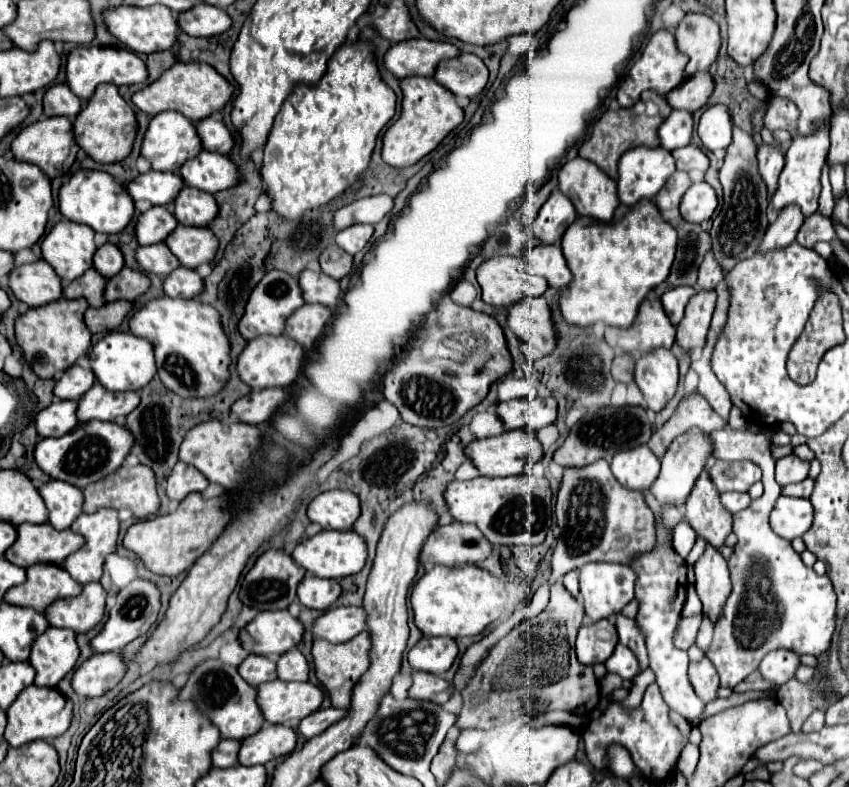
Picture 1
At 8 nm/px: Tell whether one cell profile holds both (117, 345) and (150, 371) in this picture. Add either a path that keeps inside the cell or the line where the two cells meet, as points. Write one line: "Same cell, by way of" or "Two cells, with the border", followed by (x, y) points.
Same cell, by way of (117, 347), (136, 355)

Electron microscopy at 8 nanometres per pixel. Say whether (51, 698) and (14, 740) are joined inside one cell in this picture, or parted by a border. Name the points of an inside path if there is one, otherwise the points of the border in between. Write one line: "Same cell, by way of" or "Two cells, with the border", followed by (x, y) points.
Same cell, by way of (21, 733)

